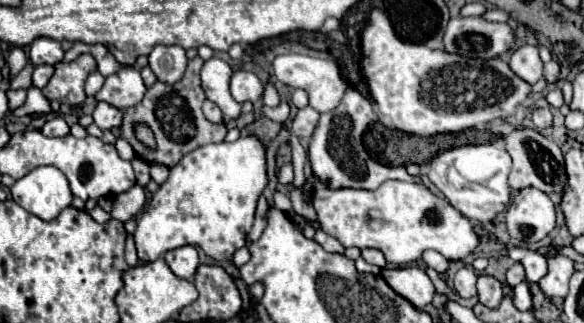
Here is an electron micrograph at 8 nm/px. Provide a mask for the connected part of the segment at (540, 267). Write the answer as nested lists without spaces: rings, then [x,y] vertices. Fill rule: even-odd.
[[[508,247],[508,257],[514,261],[520,261],[526,269],[526,279],[530,283],[538,283],[546,275],[546,257],[538,255],[536,251],[522,249],[522,247]]]

